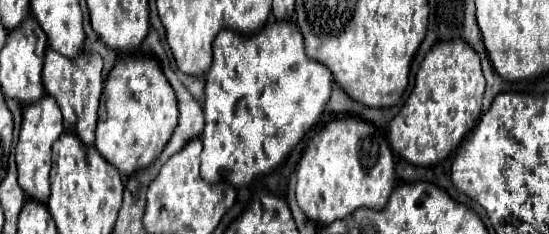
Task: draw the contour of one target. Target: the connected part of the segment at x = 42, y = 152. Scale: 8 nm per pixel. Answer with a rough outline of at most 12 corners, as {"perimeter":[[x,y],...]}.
{"perimeter":[[56,99],[22,109],[16,145],[24,193],[50,197],[52,145],[64,131]]}

